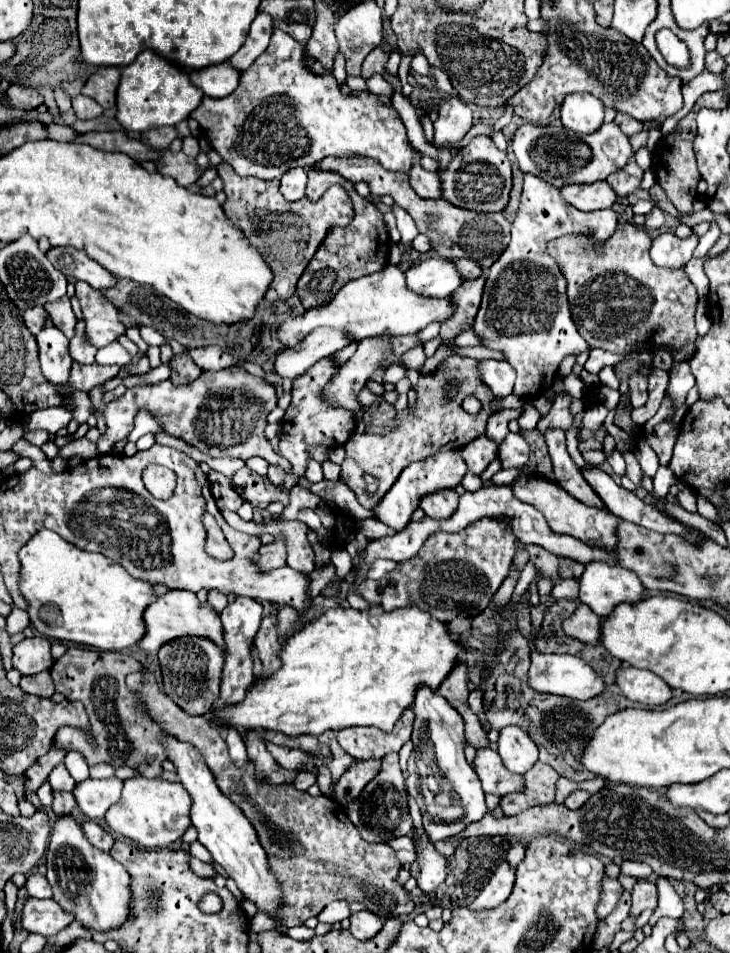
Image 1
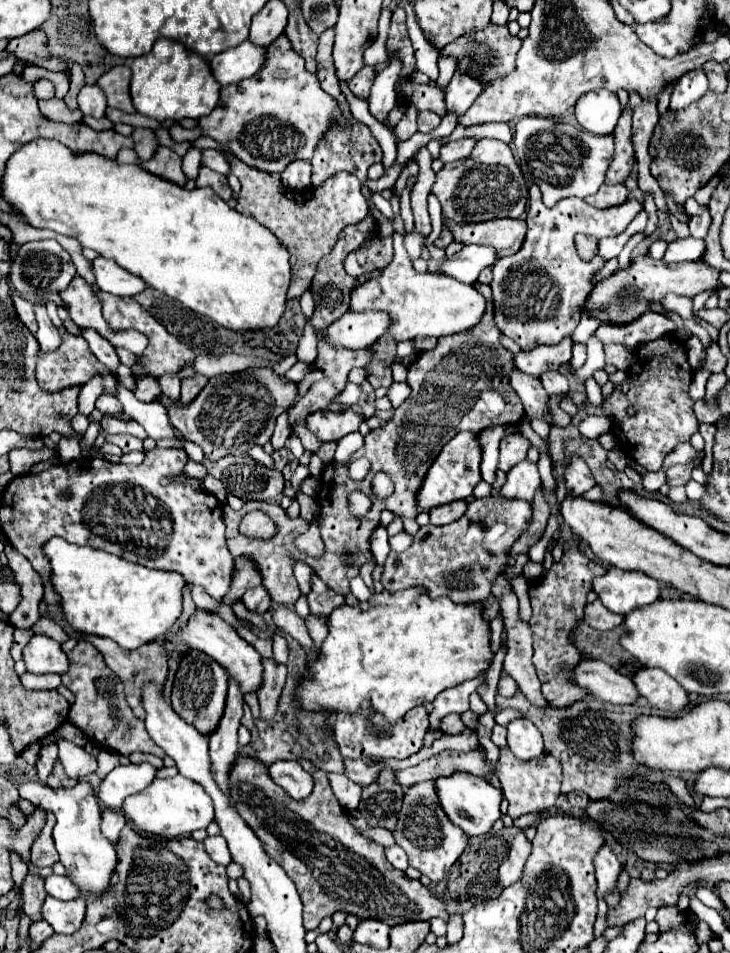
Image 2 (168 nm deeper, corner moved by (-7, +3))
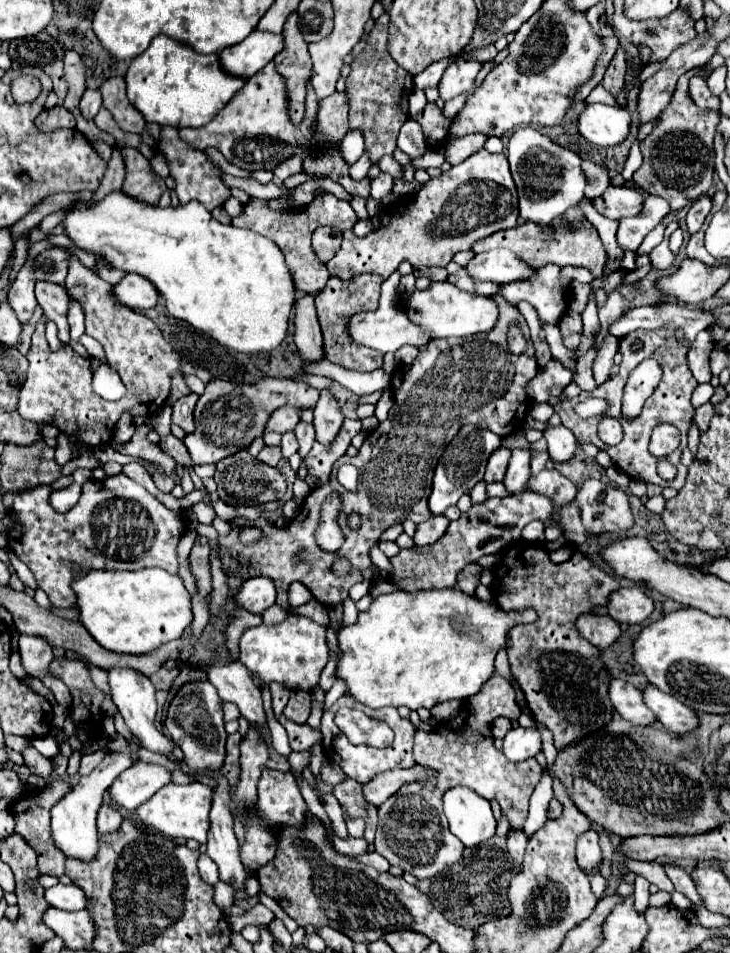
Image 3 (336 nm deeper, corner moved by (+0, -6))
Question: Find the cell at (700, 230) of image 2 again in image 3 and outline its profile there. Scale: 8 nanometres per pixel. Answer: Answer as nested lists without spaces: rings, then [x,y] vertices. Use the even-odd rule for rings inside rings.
[[[702,195],[692,203],[692,207],[688,209],[688,215],[686,215],[686,225],[688,225],[690,233],[696,233],[702,227],[706,215],[710,213],[710,207],[712,207],[710,195]]]

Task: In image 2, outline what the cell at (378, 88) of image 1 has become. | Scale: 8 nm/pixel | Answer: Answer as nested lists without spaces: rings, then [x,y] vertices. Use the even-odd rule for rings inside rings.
[[[403,82],[397,86],[397,92],[405,96],[405,100],[415,106],[417,110],[433,110],[435,114],[443,116],[445,114],[445,96],[437,86],[423,86],[423,84],[413,84],[413,82]]]

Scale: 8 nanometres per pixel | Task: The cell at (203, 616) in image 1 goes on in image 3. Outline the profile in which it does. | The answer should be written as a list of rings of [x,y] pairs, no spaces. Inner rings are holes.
[[[214,659],[214,665],[210,667],[208,681],[216,687],[222,701],[232,701],[238,705],[240,715],[260,731],[266,729],[266,713],[262,705],[262,693],[252,683],[250,671],[240,661],[234,663],[222,663],[220,659]]]

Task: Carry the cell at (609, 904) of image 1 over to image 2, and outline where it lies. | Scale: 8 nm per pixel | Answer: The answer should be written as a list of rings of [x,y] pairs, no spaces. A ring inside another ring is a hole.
[[[603,844],[599,854],[595,856],[595,874],[597,874],[597,898],[605,900],[615,886],[617,886],[617,876],[621,870],[621,862],[615,858],[609,846]]]

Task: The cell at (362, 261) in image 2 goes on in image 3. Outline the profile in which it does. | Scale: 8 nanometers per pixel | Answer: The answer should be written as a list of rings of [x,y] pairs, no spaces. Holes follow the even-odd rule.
[[[482,149],[474,155],[470,155],[460,165],[454,165],[450,171],[442,173],[442,177],[430,179],[414,195],[414,199],[410,203],[396,203],[392,207],[392,211],[390,211],[390,207],[386,207],[386,215],[388,215],[388,223],[382,225],[380,229],[372,231],[366,237],[356,237],[352,231],[342,233],[340,249],[326,263],[326,269],[330,271],[330,275],[350,279],[354,275],[374,273],[374,275],[380,275],[382,279],[388,279],[402,261],[408,261],[412,267],[434,267],[434,265],[446,267],[458,251],[472,249],[472,245],[478,239],[488,237],[496,231],[514,227],[518,221],[518,195],[516,195],[514,179],[510,175],[508,159],[504,153],[492,155],[486,149]]]

